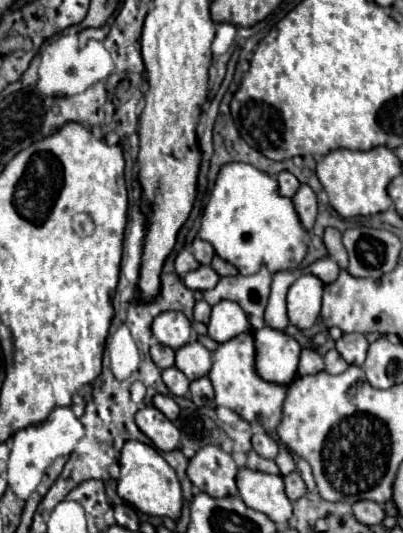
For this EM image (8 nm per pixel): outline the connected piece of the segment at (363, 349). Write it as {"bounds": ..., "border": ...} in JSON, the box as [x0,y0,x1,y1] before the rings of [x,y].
{"bounds":[335,334,369,366],"border":[[[343,334],[337,342],[335,342],[335,348],[339,350],[339,354],[349,362],[349,364],[357,364],[361,366],[365,362],[365,354],[367,354],[367,348],[369,348],[369,342],[363,334]]]}

